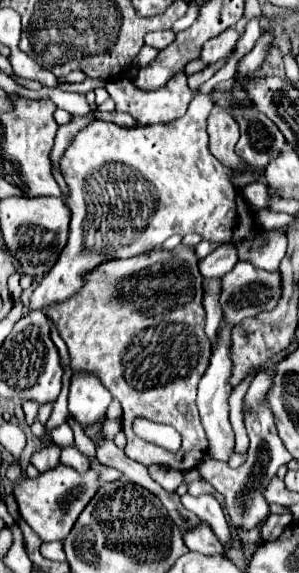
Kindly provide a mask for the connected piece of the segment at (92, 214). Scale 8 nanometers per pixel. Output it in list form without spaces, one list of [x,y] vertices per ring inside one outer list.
[[[196,95],[184,116],[172,121],[167,127],[145,125],[145,127],[119,127],[95,119],[83,127],[71,141],[60,160],[60,171],[69,187],[67,207],[71,209],[71,233],[69,243],[59,257],[59,263],[41,279],[31,295],[27,311],[47,309],[53,303],[61,303],[73,297],[83,285],[83,275],[99,267],[109,259],[127,259],[151,249],[159,249],[171,235],[185,237],[187,233],[199,233],[203,239],[213,243],[237,243],[261,235],[253,223],[253,211],[245,205],[245,229],[239,221],[243,199],[235,185],[229,181],[231,169],[225,169],[209,153],[207,115],[213,109],[209,95]]]

